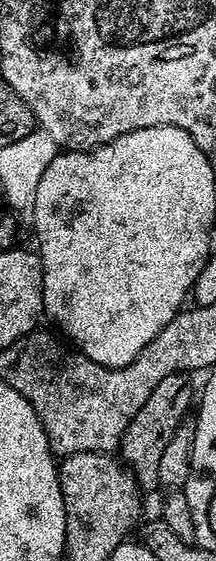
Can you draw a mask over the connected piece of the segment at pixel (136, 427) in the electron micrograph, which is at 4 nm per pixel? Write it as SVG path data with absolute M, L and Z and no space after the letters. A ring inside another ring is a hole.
M172 374L163 376L163 381L147 396L147 404L135 412L135 420L127 424L124 436L121 437L119 457L128 466L133 477L136 478L138 486L142 491L149 492L152 486L158 485L157 473L159 472L159 460L163 457L163 448L167 448L167 440L177 431L180 422L186 421L185 414L195 402L195 390L189 383L190 379L184 374Z

